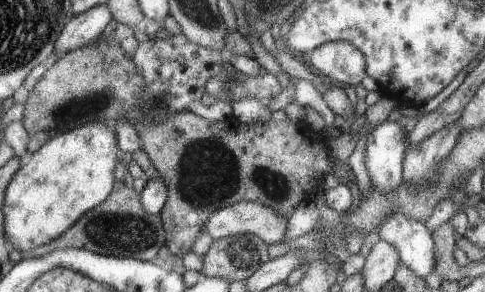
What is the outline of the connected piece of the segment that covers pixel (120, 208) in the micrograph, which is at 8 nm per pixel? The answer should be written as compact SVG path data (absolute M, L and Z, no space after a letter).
M118 157L113 170L114 182L107 197L81 214L73 225L66 229L57 239L47 245L35 247L31 252L21 252L23 258L40 256L57 248L85 248L104 256L119 256L134 260L152 260L164 245L164 229L158 214L148 214L141 205L139 194L131 186L133 178Z

